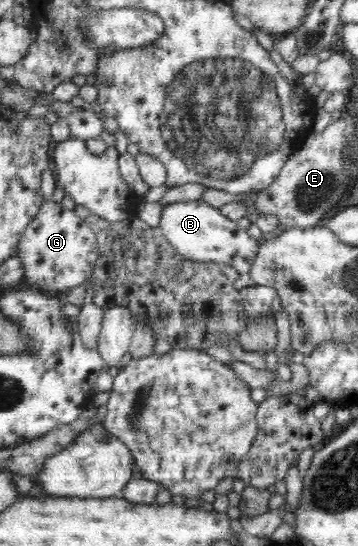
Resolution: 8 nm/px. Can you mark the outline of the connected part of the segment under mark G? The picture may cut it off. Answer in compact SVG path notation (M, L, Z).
M44 200L35 219L21 235L16 255L23 264L23 286L61 296L89 281L100 251L95 232L82 217L74 210L64 209L61 203Z

